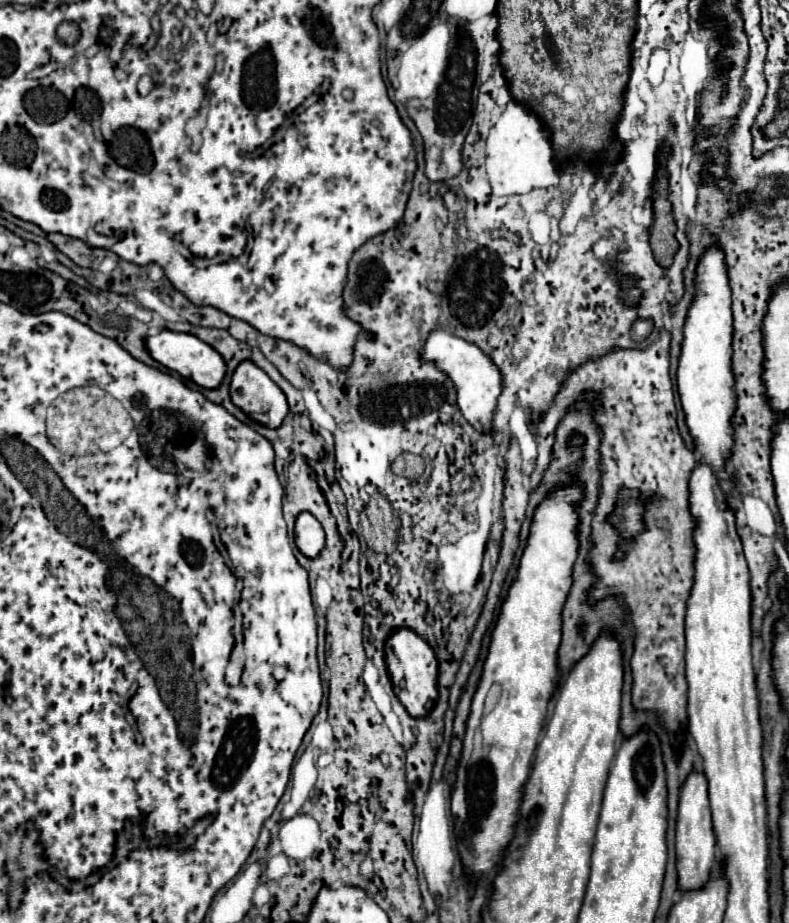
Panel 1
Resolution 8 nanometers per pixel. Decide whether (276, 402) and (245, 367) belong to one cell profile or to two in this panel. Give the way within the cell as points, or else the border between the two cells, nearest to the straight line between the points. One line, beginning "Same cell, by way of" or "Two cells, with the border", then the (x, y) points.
Same cell, by way of (256, 373)

